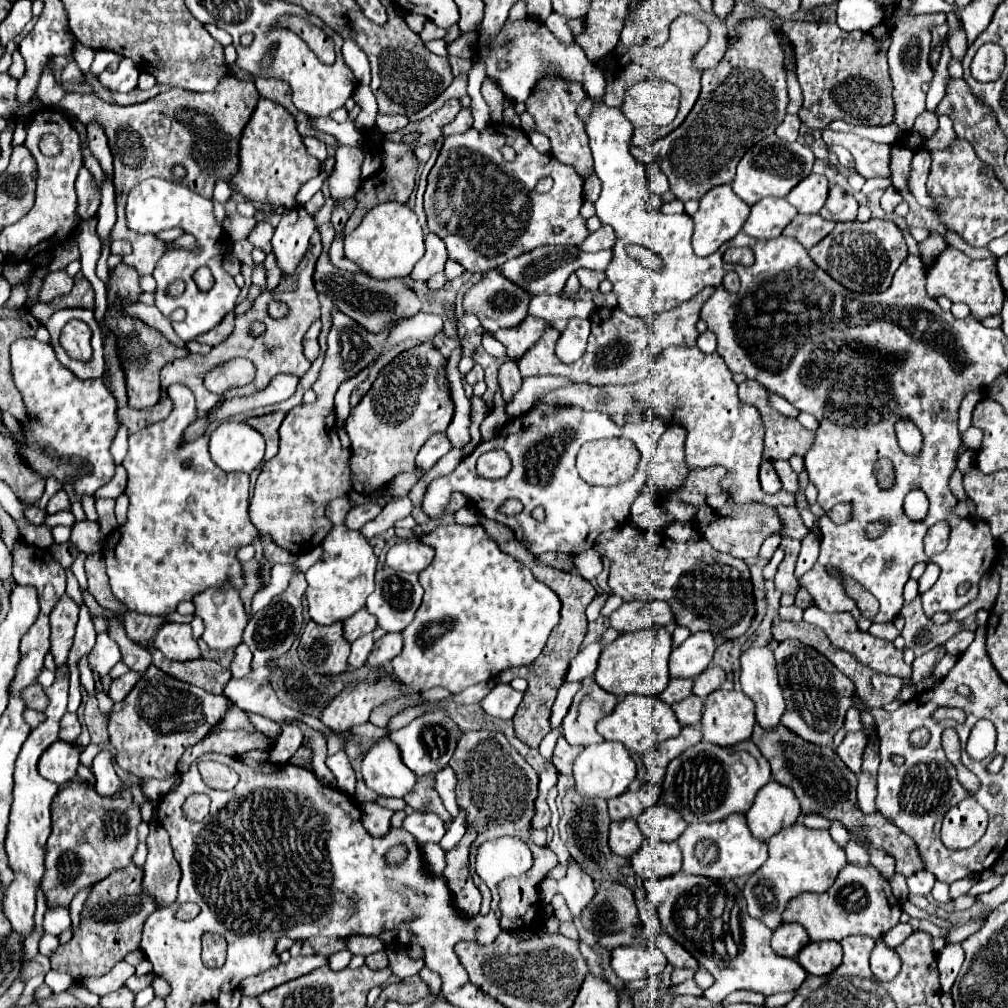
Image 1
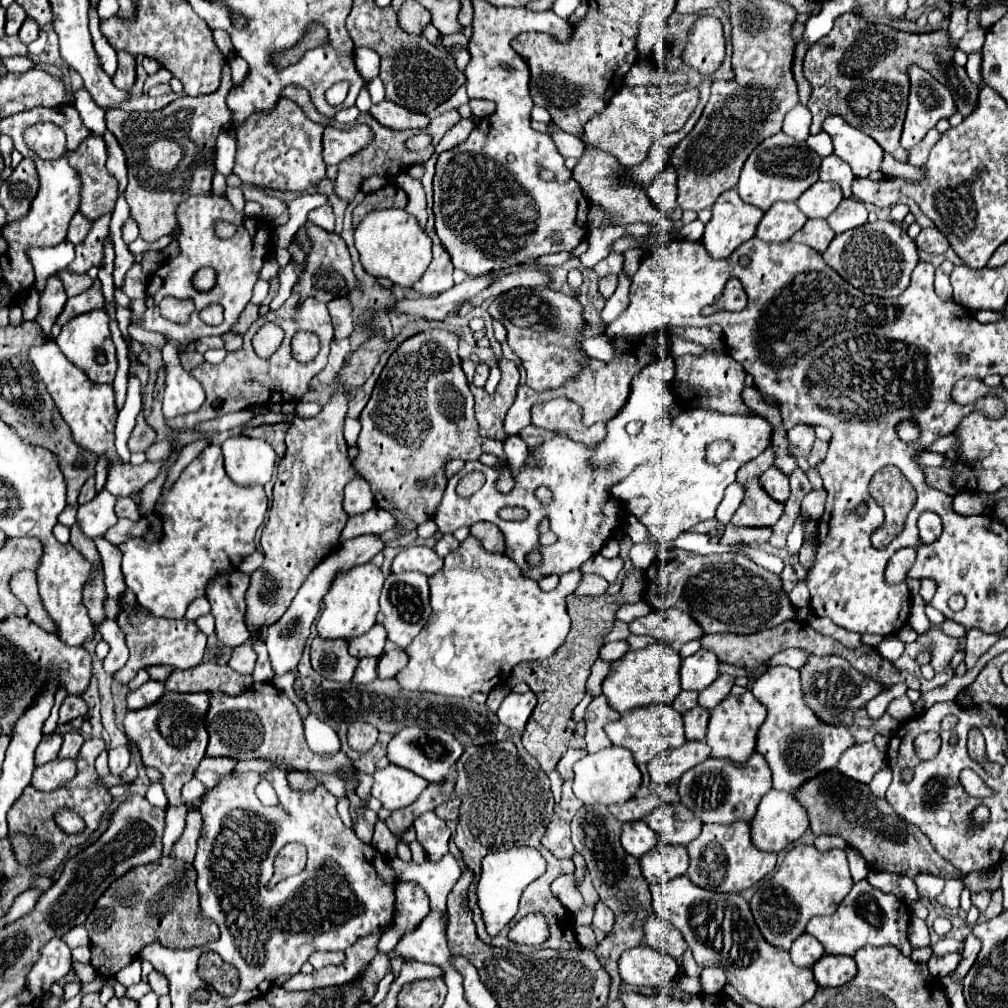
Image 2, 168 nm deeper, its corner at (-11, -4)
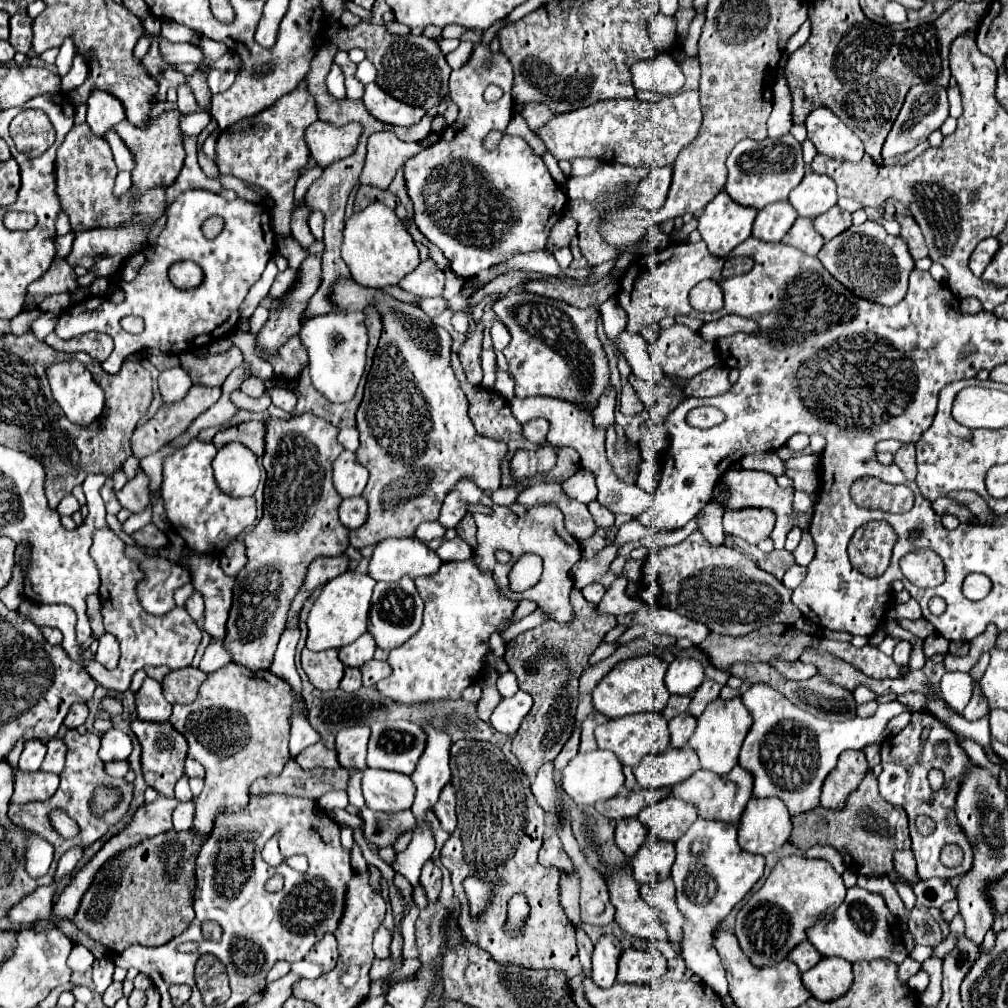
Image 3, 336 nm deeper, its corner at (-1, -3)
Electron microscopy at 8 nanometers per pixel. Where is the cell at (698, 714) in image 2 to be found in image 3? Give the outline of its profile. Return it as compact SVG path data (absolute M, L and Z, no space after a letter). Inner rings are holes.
M682 712L668 722L668 728L670 728L670 744L674 748L682 748L688 744L690 736L696 730L696 718L690 712Z

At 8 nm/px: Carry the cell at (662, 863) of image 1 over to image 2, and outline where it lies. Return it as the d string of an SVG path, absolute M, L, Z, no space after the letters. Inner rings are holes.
M656 843L642 859L642 875L644 879L652 883L666 883L670 879L676 879L686 873L688 869L688 853L684 845L668 845L668 843Z

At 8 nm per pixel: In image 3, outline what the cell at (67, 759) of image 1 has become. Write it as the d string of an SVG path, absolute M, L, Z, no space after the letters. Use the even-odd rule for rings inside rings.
M16 770L16 786L14 786L12 802L24 804L24 802L34 802L34 800L48 800L54 796L58 782L60 782L60 776L54 772Z

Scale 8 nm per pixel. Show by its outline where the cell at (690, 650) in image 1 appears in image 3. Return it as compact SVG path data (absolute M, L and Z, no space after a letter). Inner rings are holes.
M674 658L666 672L670 694L692 694L704 682L704 666L696 658Z

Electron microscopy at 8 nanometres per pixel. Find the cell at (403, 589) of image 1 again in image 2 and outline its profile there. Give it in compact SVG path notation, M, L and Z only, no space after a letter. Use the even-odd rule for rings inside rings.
M390 573L380 595L380 613L376 621L388 631L388 639L402 649L408 647L426 625L430 613L432 613L432 607L430 607L428 577L422 573L400 573L400 575Z

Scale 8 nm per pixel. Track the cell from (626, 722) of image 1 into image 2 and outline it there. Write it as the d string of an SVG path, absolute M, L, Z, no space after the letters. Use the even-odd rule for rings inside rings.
M650 705L650 707L628 711L618 721L608 723L604 727L604 731L610 737L612 745L630 749L636 763L648 763L658 753L662 753L666 749L680 747L686 743L684 729L682 729L682 715L676 713L670 705Z

